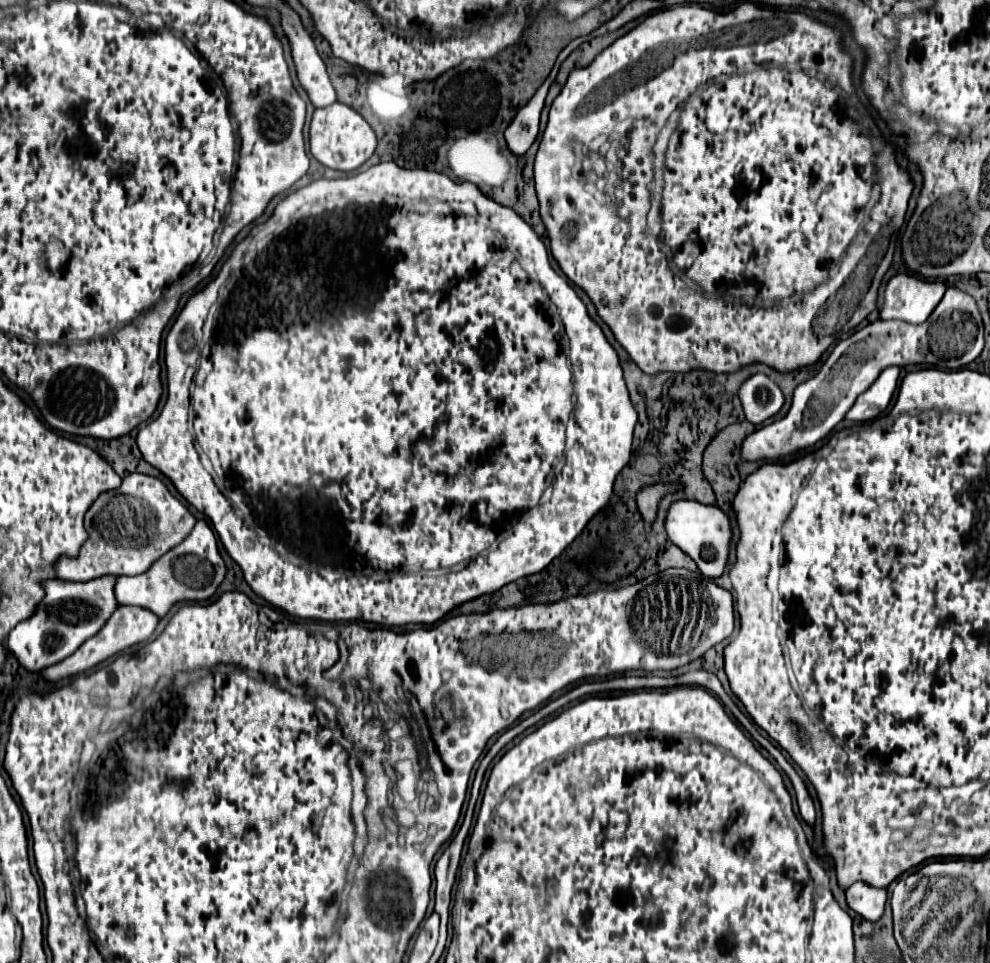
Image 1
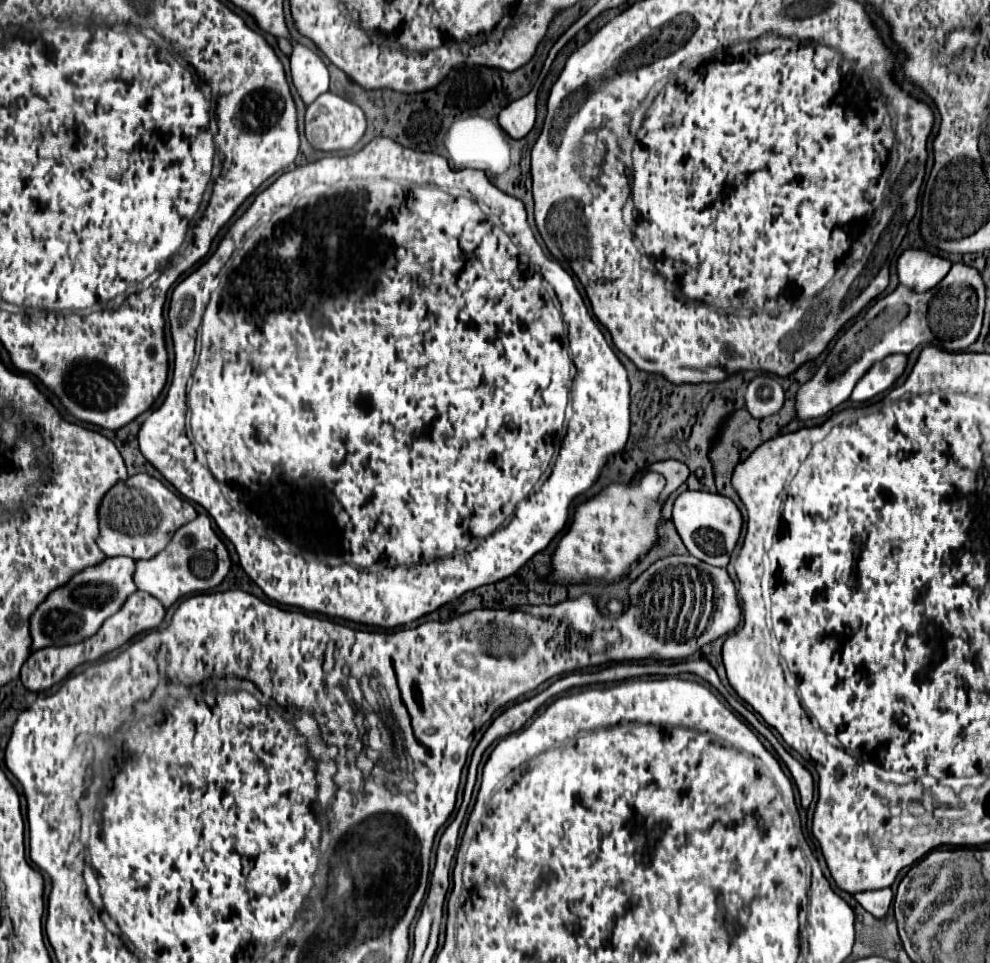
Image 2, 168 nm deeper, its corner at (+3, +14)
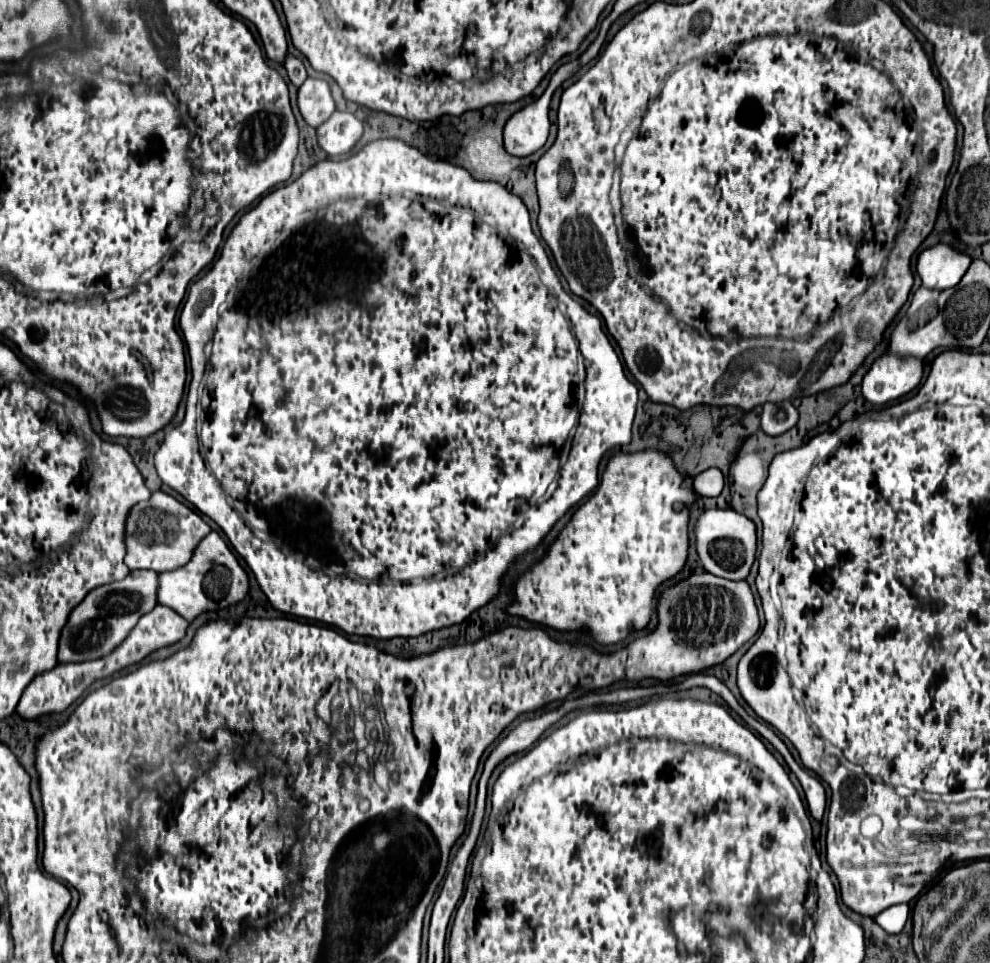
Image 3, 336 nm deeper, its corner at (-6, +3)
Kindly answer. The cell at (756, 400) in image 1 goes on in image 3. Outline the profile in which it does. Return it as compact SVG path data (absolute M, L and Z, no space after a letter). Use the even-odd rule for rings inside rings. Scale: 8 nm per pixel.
M791 402L783 404L765 404L761 414L761 428L769 436L779 436L791 430L799 420L799 412Z

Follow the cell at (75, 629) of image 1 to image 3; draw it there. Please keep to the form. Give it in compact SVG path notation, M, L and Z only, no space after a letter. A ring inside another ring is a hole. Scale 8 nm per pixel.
M131 570L121 582L111 582L91 590L71 612L59 640L59 662L85 662L111 654L133 630L139 618L157 606L159 574L151 570Z

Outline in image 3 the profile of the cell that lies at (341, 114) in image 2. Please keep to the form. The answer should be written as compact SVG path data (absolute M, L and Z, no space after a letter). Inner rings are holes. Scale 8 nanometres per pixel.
M335 112L325 124L317 128L319 146L329 156L347 154L363 134L363 122L349 112Z

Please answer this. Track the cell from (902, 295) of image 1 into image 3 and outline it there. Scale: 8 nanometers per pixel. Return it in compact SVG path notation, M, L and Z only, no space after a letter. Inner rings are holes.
M935 244L919 254L917 272L923 286L945 290L959 284L971 262L971 256L951 248L949 244Z

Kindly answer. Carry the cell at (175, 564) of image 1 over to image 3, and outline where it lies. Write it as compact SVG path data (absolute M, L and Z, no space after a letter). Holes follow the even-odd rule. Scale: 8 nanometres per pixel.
M211 532L207 538L201 540L189 564L181 566L179 570L159 574L159 604L173 608L189 622L193 622L203 612L215 612L233 606L241 602L247 594L249 594L247 572L239 566L237 558L217 532Z

